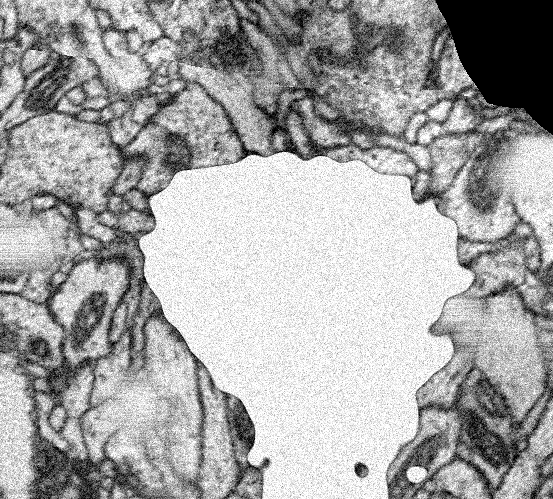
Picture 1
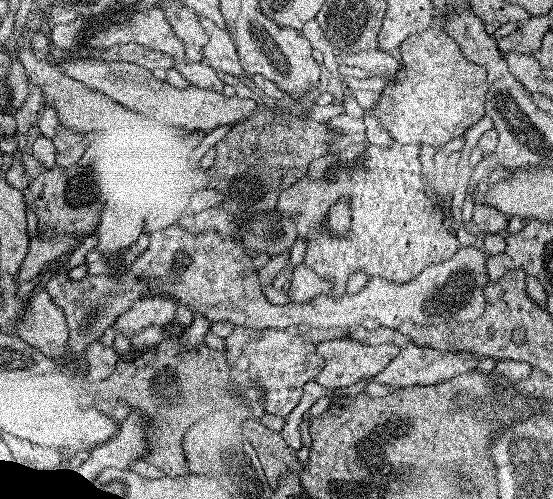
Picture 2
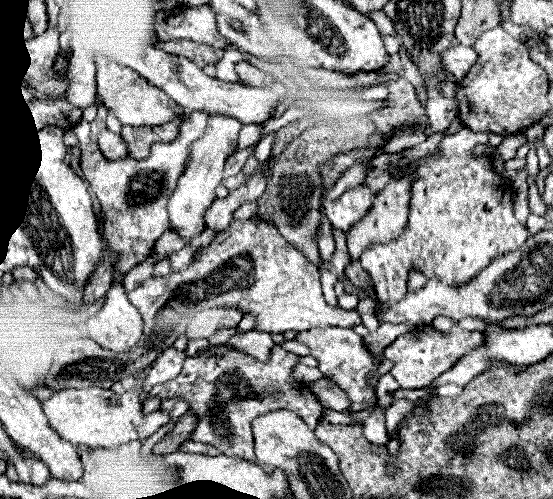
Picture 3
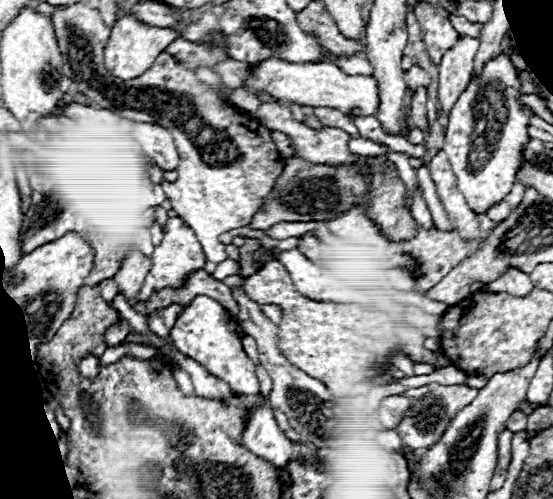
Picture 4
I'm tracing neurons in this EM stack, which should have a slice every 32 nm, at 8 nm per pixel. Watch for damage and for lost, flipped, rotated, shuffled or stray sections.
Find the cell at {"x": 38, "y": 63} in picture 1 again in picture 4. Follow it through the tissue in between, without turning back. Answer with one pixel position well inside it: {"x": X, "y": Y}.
{"x": 517, "y": 423}

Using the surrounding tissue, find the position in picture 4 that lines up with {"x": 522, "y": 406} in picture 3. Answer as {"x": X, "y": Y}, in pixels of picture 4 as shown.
{"x": 199, "y": 460}

